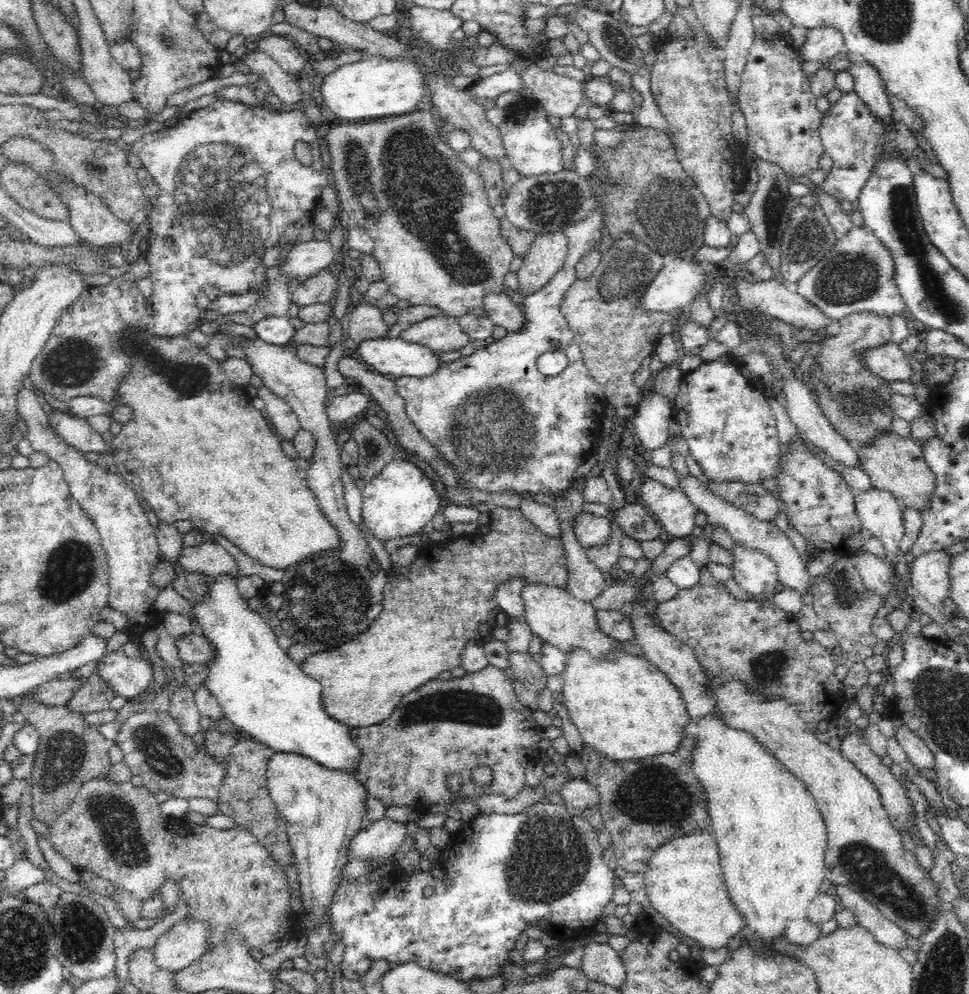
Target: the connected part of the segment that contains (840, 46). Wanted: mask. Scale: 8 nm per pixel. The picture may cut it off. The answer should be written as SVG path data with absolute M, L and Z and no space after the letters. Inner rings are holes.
M821 26L809 29L807 40L804 46L799 49L799 61L808 79L823 64L845 50L844 37L842 31L834 26Z

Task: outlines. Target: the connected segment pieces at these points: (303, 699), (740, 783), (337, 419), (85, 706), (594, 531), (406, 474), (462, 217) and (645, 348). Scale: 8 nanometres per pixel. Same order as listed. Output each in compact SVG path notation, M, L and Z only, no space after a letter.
M222 575L211 578L210 595L207 598L195 606L190 603L193 613L190 620L199 625L202 635L210 639L216 649L216 656L208 664L209 672L202 683L216 697L227 722L242 735L264 743L275 752L296 753L314 760L330 771L345 771L345 774L358 776L363 749L351 739L351 729L332 719L324 711L322 685L294 663L288 657L288 652L280 649L275 632L238 592L238 579Z
M698 718L696 722L691 722L685 727L686 734L690 734L696 738L696 750L692 754L692 770L696 779L701 782L702 787L706 790L709 811L709 830L716 837L717 848L720 854L720 864L725 883L727 886L728 896L734 904L734 907L742 914L746 925L757 932L757 936L765 944L774 944L774 940L782 940L786 935L787 924L796 920L804 921L809 914L809 905L820 893L820 884L824 882L825 872L825 853L827 850L827 834L825 823L821 813L818 811L816 800L809 795L808 788L803 783L798 781L796 777L790 774L790 771L785 769L783 764L780 764L776 758L767 753L767 750L755 739L753 734L744 730L736 730L730 728L721 719Z
M351 385L346 394L334 396L326 402L325 411L330 422L338 425L374 406L373 395L368 389Z
M94 672L82 682L82 686L74 692L66 706L83 713L98 712L109 708L115 696L116 691Z
M583 510L578 512L576 520L574 520L574 533L576 539L586 548L594 548L594 546L602 546L608 542L610 538L610 520L602 516L592 516L586 514Z
M408 460L390 461L370 482L362 484L362 521L370 535L382 540L418 533L442 510L442 500L428 476Z
M426 108L414 110L411 113L384 117L372 121L350 122L347 125L332 124L327 128L324 137L328 140L328 150L330 151L330 168L334 175L335 192L337 193L339 208L345 218L352 221L357 226L362 227L375 242L375 248L371 255L377 259L381 270L381 278L388 285L388 290L398 300L408 300L410 306L436 307L440 309L446 317L460 319L462 316L471 315L475 308L483 308L484 300L488 295L502 295L506 290L504 286L504 276L510 270L510 262L514 258L514 253L507 243L507 237L500 234L501 220L494 216L494 209L488 203L488 195L480 175L468 167L460 155L444 142L438 135L432 114Z
M629 230L613 238L613 245L602 255L596 270L587 278L573 281L560 304L561 317L583 352L583 363L604 388L616 418L635 414L642 396L633 384L634 374L642 368L642 360L656 350L662 324L674 318L672 313L643 309L642 304L648 286L666 261L666 256L654 252Z

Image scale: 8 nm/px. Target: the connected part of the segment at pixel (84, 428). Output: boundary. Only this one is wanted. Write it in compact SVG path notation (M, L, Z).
M52 408L52 412L48 414L48 421L68 445L72 445L73 448L79 449L82 453L112 454L113 452L108 436L95 432L86 419Z

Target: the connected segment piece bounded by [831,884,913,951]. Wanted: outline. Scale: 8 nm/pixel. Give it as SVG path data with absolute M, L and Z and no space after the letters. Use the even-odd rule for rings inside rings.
M842 884L832 886L831 891L837 897L839 907L851 911L855 915L857 926L874 935L880 944L895 951L913 945L909 936L898 927L898 924L884 917L880 910L862 895Z

